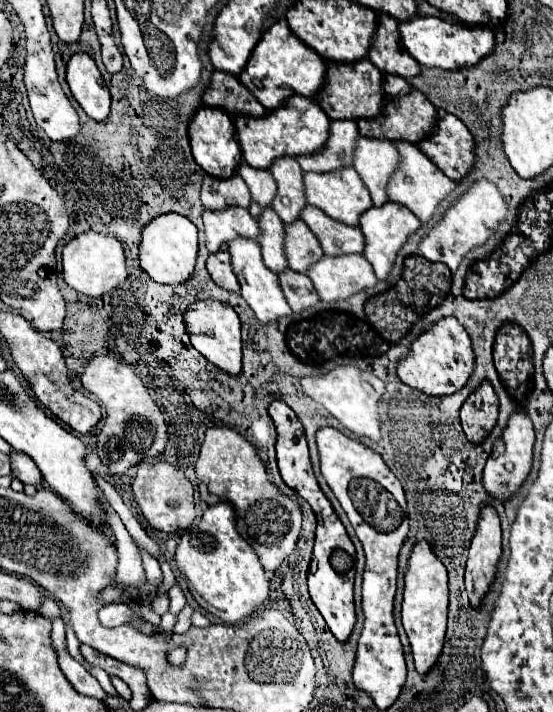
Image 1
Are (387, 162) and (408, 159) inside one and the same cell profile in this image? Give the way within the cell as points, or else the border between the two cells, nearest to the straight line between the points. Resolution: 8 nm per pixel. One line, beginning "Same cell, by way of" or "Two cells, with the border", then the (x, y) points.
Two cells, with the border (390, 200), (386, 192), (387, 183), (390, 181), (391, 175), (394, 175), (394, 172), (397, 170), (399, 164), (399, 152), (397, 151), (394, 142)

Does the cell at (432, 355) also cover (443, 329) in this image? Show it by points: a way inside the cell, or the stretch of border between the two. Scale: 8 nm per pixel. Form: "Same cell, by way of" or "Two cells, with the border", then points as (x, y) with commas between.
Same cell, by way of (436, 357)

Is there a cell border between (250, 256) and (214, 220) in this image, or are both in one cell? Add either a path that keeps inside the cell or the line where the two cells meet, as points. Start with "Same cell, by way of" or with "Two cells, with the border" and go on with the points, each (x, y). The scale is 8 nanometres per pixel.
Two cells, with the border (227, 244), (239, 237), (251, 238), (252, 240), (258, 241)

